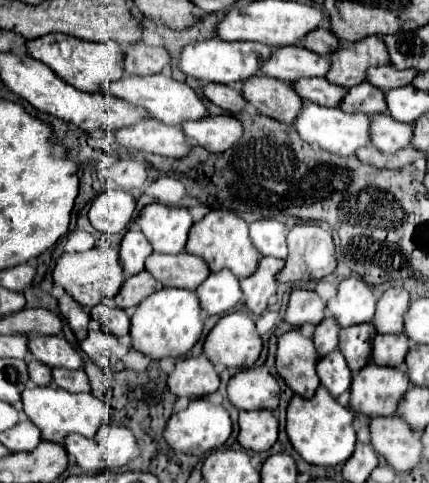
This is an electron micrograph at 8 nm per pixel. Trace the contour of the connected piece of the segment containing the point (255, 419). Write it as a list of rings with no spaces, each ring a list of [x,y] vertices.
[[[271,410],[239,412],[239,444],[247,450],[263,452],[277,442],[279,420]]]

